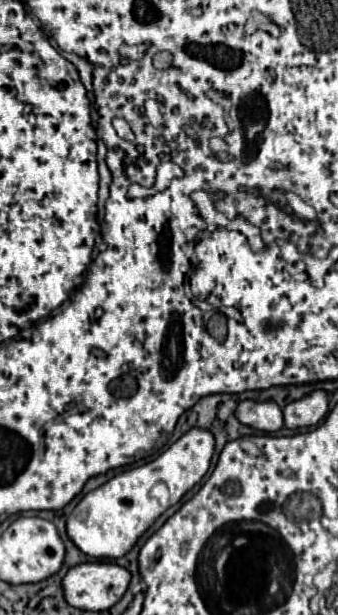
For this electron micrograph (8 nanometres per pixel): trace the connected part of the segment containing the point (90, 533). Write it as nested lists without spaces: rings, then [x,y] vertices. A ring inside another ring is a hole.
[[[193,427],[191,431],[181,435],[157,459],[145,465],[121,471],[115,477],[111,477],[107,483],[103,483],[101,487],[89,491],[67,517],[67,535],[89,557],[95,557],[95,559],[123,557],[127,551],[133,549],[137,539],[163,513],[161,506],[169,508],[175,505],[193,485],[197,485],[205,477],[211,465],[213,451],[215,451],[213,433],[207,429]],[[159,481],[163,483],[155,485]],[[149,489],[151,489],[151,497],[149,497]]]

